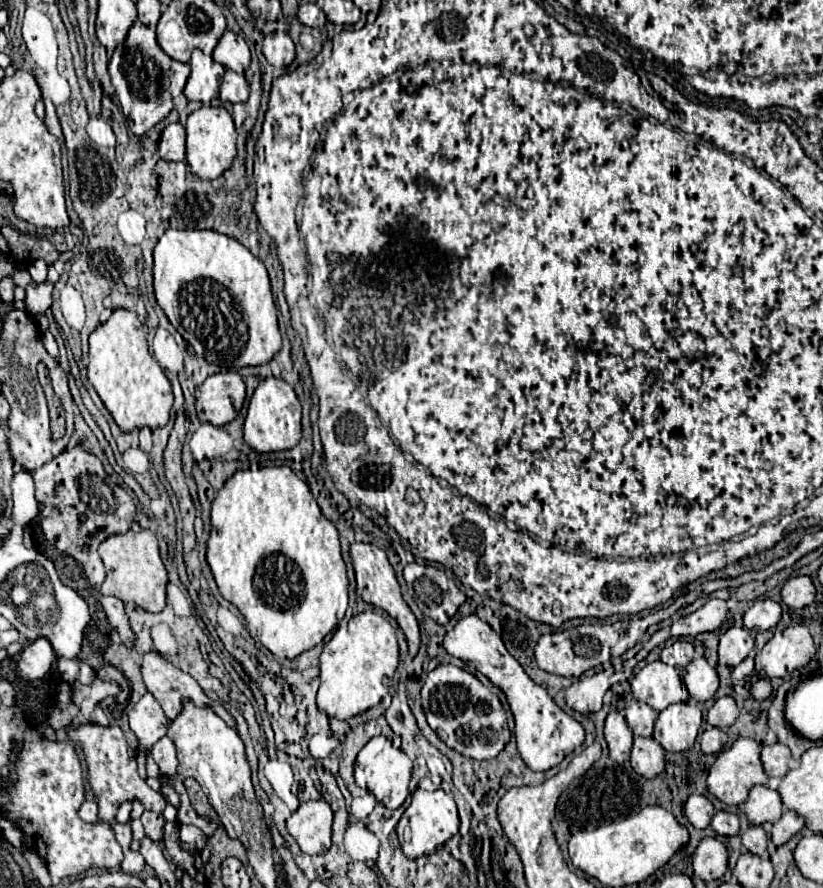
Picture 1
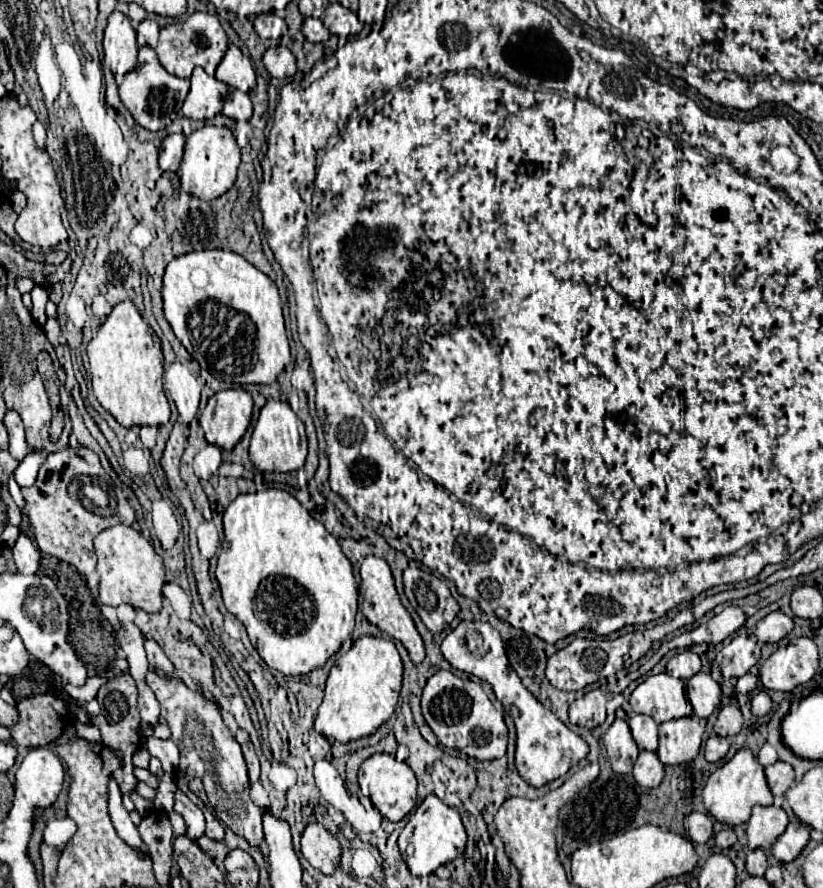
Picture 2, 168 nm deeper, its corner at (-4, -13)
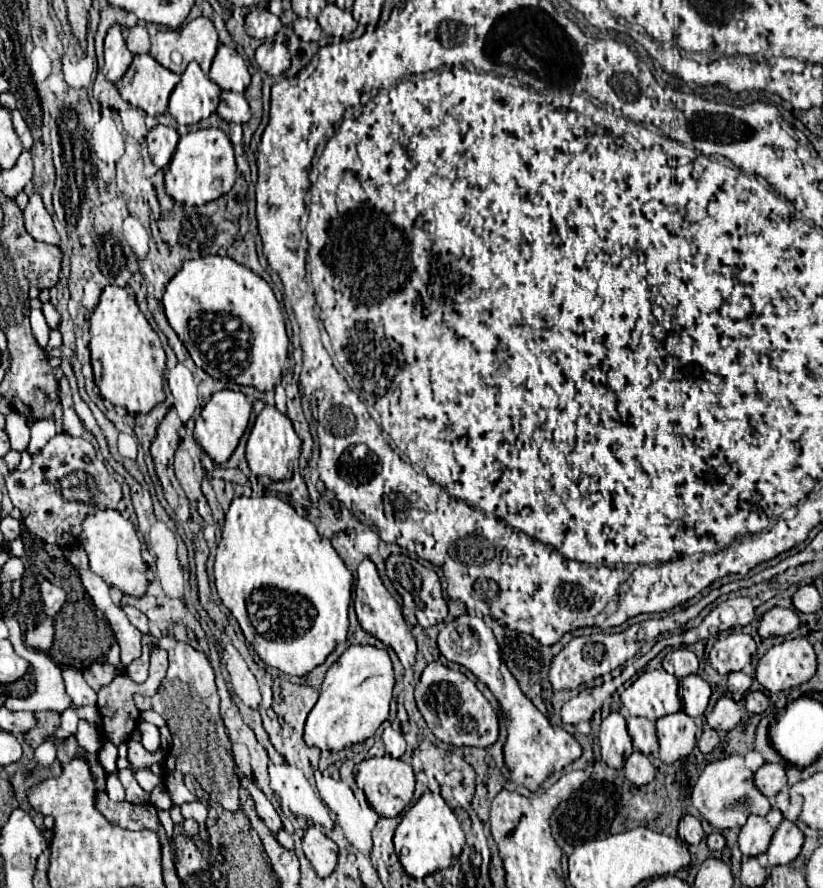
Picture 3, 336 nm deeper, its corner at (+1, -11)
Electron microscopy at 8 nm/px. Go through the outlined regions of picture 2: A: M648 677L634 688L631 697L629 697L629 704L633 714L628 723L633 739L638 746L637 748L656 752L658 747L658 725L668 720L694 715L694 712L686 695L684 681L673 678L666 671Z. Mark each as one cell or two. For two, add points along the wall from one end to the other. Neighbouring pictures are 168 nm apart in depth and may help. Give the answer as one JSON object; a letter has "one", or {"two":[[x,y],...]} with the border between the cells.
{"A":{"two":[[633,713],[649,715],[658,724]]}}

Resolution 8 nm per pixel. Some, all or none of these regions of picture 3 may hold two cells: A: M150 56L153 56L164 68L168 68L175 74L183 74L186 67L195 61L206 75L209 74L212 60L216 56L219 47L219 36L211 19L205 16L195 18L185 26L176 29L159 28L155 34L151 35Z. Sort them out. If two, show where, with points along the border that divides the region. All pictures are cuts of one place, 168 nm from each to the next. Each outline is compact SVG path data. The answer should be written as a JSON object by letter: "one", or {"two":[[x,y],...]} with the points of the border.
{"A":"one"}

